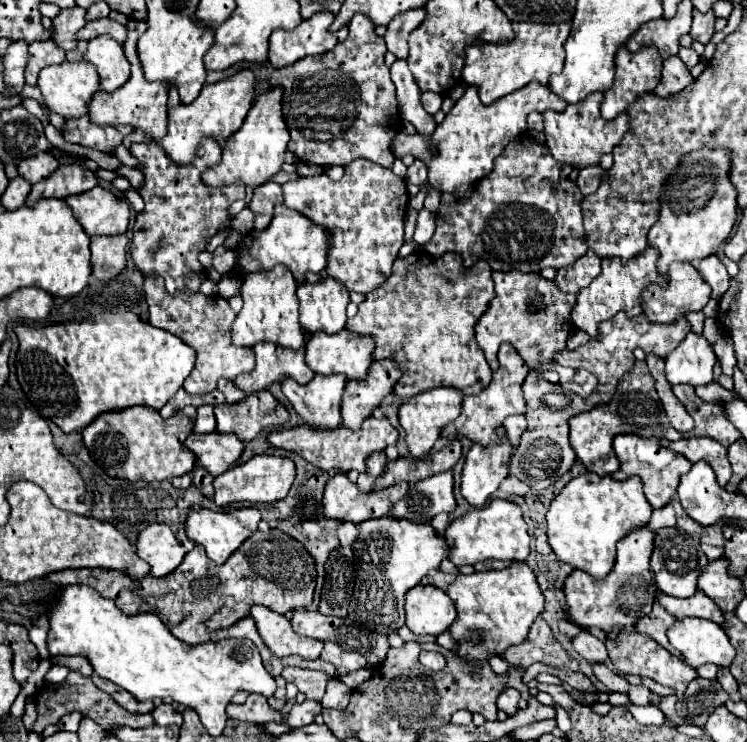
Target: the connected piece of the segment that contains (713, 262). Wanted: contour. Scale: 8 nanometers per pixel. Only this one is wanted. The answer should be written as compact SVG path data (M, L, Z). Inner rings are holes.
M708 256L696 262L698 272L704 276L704 280L712 286L712 298L720 300L722 294L728 290L730 286L730 276L726 272L724 264L718 260L718 256Z

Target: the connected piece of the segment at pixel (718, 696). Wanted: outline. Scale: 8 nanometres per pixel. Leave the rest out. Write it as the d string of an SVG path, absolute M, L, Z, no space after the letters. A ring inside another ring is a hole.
M696 678L688 684L682 702L678 704L678 712L684 720L694 722L696 726L704 726L708 716L722 706L730 696L716 680Z

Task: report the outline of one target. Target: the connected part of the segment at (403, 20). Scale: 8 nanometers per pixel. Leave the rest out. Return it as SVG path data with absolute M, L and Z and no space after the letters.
M414 8L410 12L402 12L398 14L386 30L386 46L388 50L396 56L396 58L406 58L408 56L408 36L414 28L418 28L418 24L422 24L424 20L424 8Z

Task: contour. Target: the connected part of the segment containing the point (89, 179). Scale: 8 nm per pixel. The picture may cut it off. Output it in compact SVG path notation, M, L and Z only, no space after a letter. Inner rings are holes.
M60 164L48 178L32 186L26 204L34 206L42 198L68 198L72 194L86 192L96 184L98 180L88 168L80 164Z

